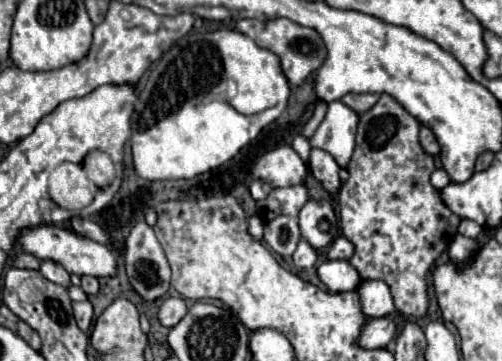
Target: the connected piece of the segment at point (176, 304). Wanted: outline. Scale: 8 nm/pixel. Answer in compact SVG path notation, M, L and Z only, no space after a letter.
M165 298L159 306L157 318L159 318L161 326L173 328L185 314L187 314L187 306L185 306L183 298Z

